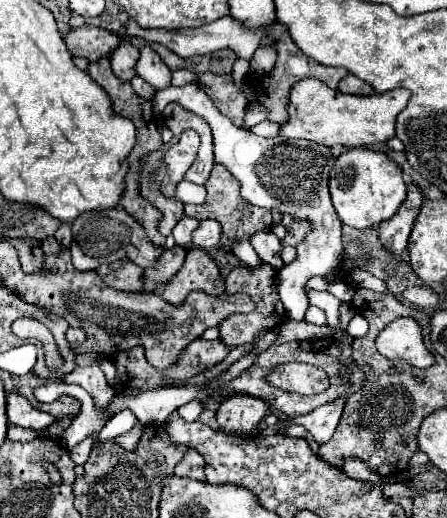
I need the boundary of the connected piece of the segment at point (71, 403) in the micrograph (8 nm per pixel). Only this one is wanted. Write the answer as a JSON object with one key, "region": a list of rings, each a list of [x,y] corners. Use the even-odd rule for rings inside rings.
{"region":[[[33,396],[33,406],[39,406],[41,410],[45,410],[45,412],[49,412],[51,416],[55,416],[55,418],[63,418],[63,416],[67,416],[67,414],[77,414],[79,412],[79,402],[73,398],[73,396],[61,396],[59,400],[55,400],[53,404],[39,404],[37,400],[35,400],[35,396]]]}

